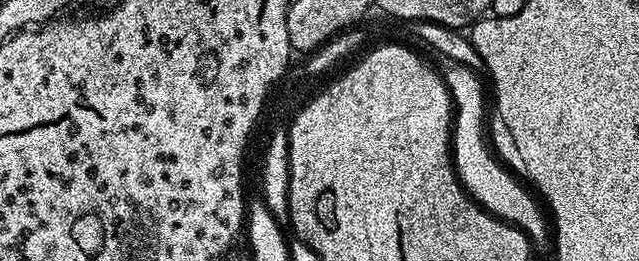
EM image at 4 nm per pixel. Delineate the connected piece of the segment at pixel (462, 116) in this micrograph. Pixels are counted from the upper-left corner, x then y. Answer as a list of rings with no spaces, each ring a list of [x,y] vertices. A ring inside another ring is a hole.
[[[444,61],[442,65],[441,77],[447,83],[453,103],[453,161],[464,191],[488,214],[494,214],[496,218],[519,227],[532,243],[538,244],[546,238],[548,241],[549,222],[545,214],[543,219],[543,214],[539,211],[540,203],[531,199],[532,191],[506,165],[501,164],[500,159],[489,149],[489,142],[485,137],[480,75],[461,63]]]

